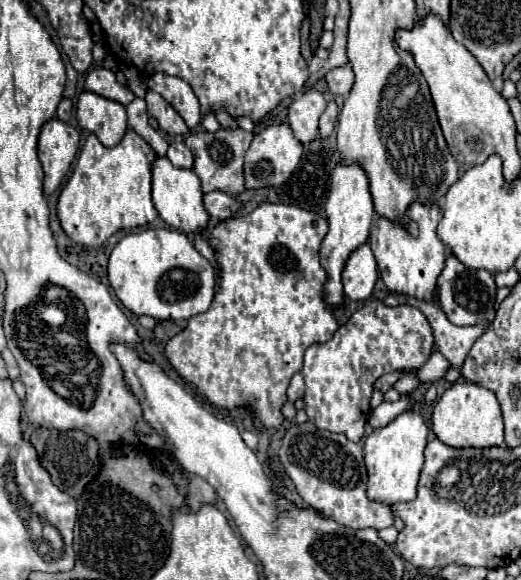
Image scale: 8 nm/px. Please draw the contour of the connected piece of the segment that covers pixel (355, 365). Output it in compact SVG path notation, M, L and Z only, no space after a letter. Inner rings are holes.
M368 299L332 339L314 343L304 353L302 375L306 381L304 411L316 429L342 433L358 443L364 437L374 381L390 371L418 371L432 355L432 327L410 305L388 307L380 299Z

